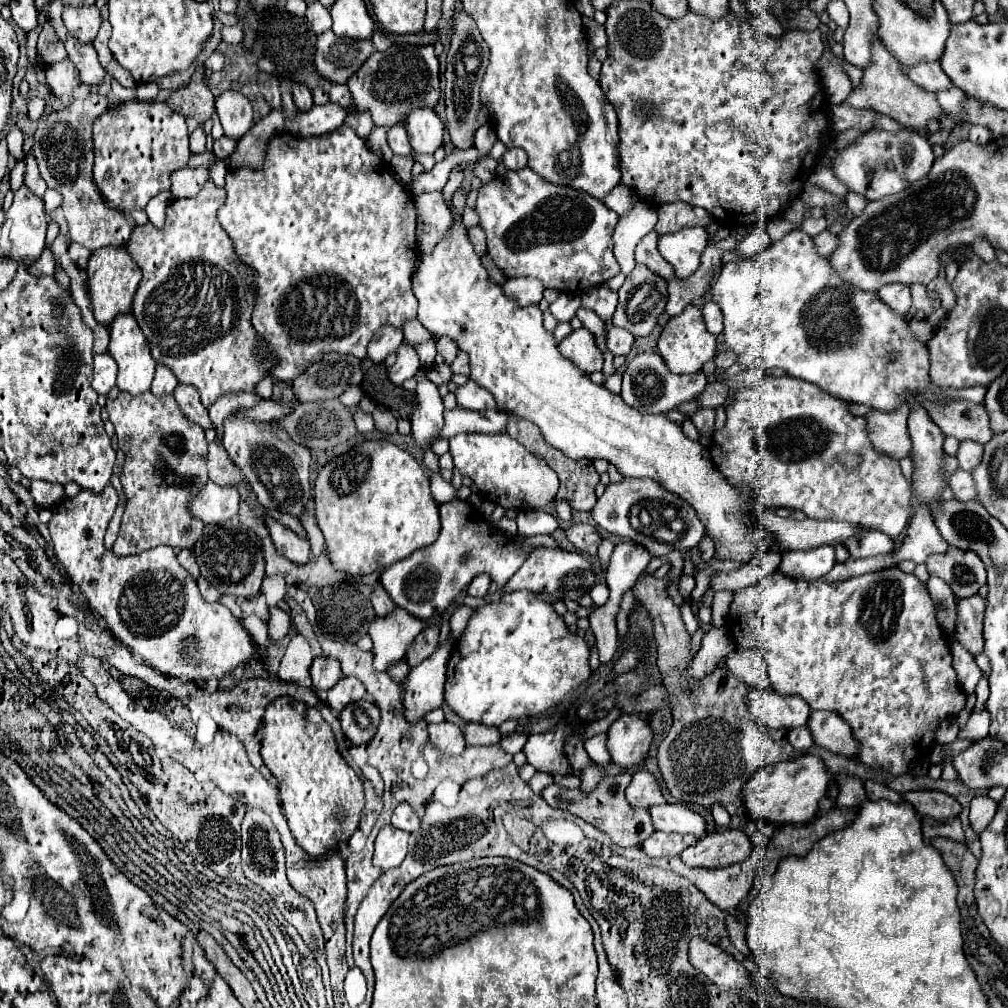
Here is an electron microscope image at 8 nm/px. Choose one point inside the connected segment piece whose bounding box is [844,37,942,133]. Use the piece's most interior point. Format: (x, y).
(886, 89)

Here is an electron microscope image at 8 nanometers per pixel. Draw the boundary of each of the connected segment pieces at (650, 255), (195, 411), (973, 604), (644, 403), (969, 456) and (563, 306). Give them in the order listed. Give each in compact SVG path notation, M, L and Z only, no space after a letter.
M650 231L648 235L642 237L642 241L636 247L636 261L644 263L646 267L650 267L654 273L666 277L668 281L674 277L674 269L670 267L670 263L664 261L664 257L658 253L656 249L656 241L658 241L658 233Z
M178 383L178 387L174 389L174 397L178 401L178 405L182 407L182 411L194 419L194 423L202 425L204 429L212 427L210 423L210 417L208 417L208 409L202 405L200 401L200 393L194 385L184 385L184 383Z
M972 595L970 599L960 599L958 603L958 639L974 655L984 651L982 623L984 623L986 599Z
M644 351L638 353L626 367L624 375L622 375L622 399L626 405L638 409L638 411L646 411L646 413L668 413L672 409L676 409L680 403L684 401L692 401L694 395L698 395L698 391L702 391L702 387L706 387L706 375L702 371L698 373L686 373L686 375L676 375L672 373L664 359L658 353L652 351Z
M962 441L956 455L959 467L967 472L972 472L982 461L984 446L970 441Z
M560 293L560 297L550 305L550 311L552 315L558 319L558 321L570 321L578 307L580 307L580 297L574 295L574 293Z

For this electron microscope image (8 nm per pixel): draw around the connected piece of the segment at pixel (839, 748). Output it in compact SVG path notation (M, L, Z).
M810 711L808 727L814 743L844 757L856 757L856 743L846 721L834 711Z

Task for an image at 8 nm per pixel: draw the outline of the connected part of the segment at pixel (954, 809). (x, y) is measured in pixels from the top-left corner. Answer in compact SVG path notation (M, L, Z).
M908 791L902 795L904 801L912 803L912 807L922 817L930 817L936 821L946 821L948 817L956 817L960 813L960 803L942 791Z

